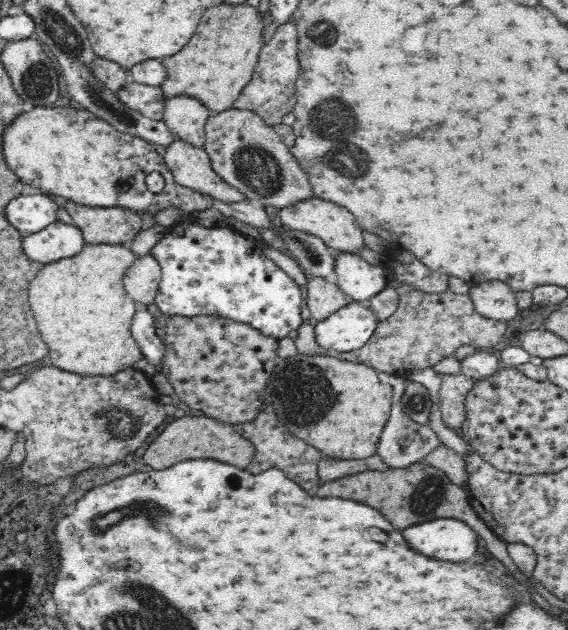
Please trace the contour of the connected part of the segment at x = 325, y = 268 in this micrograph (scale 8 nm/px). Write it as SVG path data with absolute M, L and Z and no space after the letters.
M278 226L278 236L282 237L286 254L298 263L306 274L333 279L335 257L324 239L306 231Z

